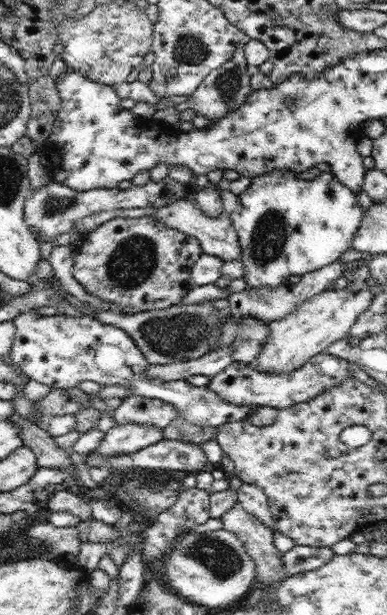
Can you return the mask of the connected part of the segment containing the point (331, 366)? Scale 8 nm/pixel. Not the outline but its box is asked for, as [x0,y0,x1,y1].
[208,351,352,410]

